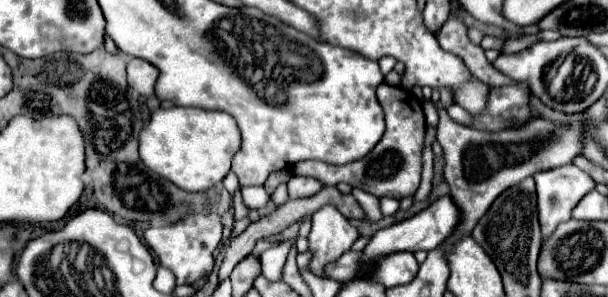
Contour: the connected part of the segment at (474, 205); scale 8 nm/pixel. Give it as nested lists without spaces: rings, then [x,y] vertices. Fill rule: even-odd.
[[[440,110],[438,114],[438,142],[444,150],[444,178],[450,184],[450,196],[462,212],[462,222],[456,232],[446,240],[446,244],[456,242],[464,234],[470,234],[480,216],[506,188],[520,184],[524,178],[534,176],[536,172],[572,162],[572,158],[580,154],[582,140],[586,136],[586,126],[582,122],[532,118],[522,128],[486,134],[452,122],[446,110]]]

